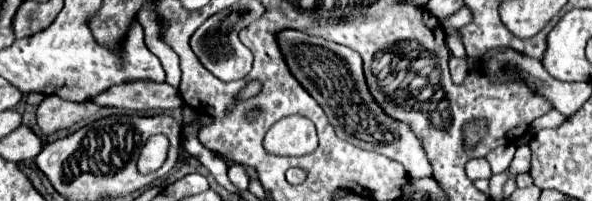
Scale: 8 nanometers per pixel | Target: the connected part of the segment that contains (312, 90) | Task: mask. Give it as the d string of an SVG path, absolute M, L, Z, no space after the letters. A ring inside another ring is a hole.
M291 29L279 33L279 47L295 79L325 109L329 123L335 127L341 139L365 151L377 151L389 159L397 159L407 171L421 171L421 177L433 177L433 169L421 145L421 139L411 131L407 123L391 119L375 103L365 81L362 59L357 52L343 45L303 35L301 31ZM341 59L348 69L341 69L341 65L345 65Z

